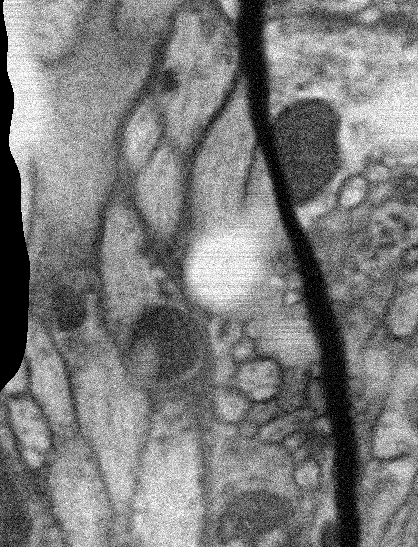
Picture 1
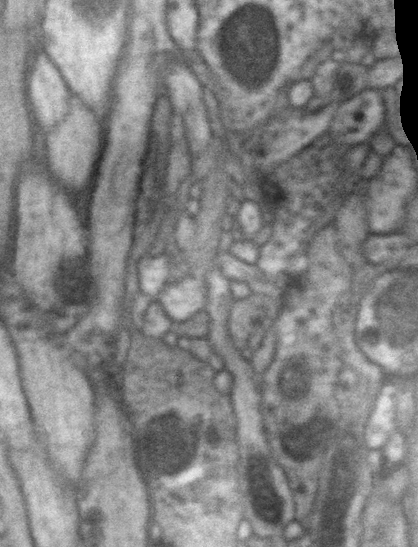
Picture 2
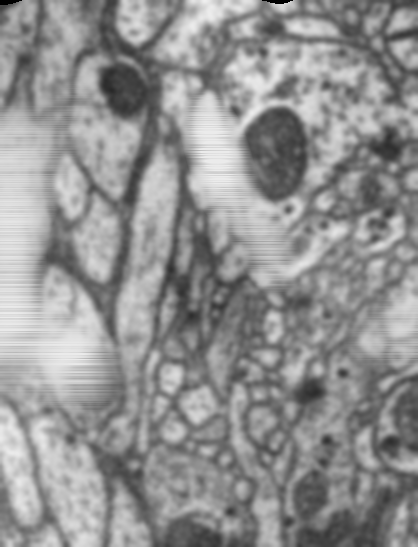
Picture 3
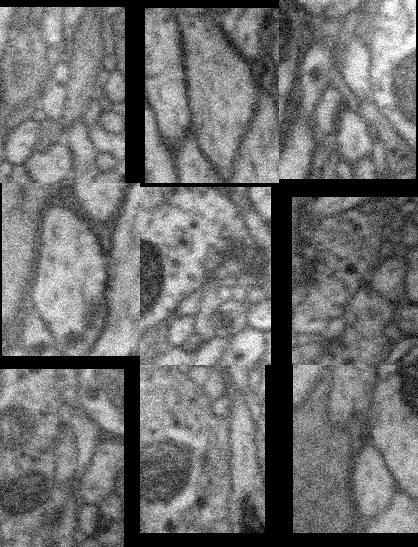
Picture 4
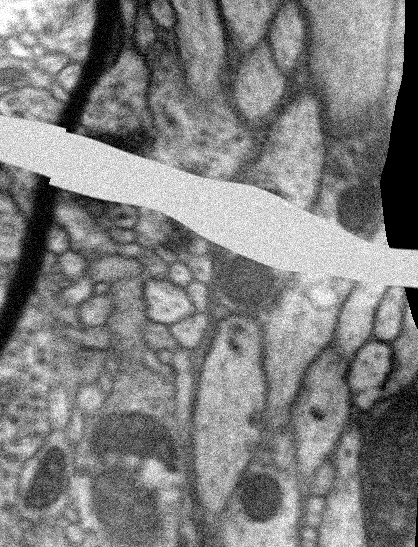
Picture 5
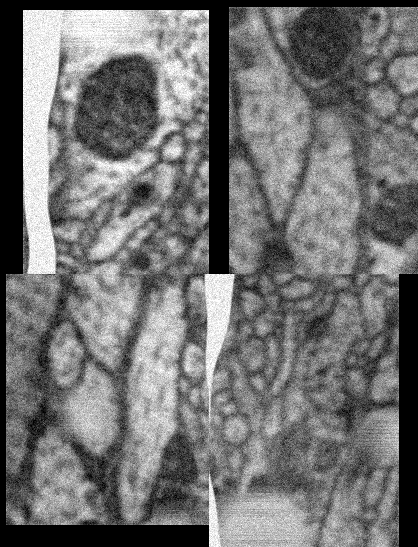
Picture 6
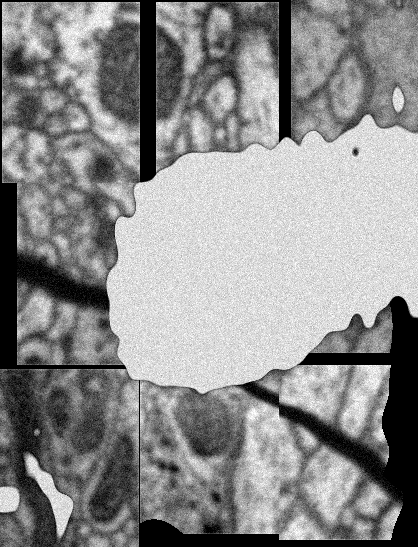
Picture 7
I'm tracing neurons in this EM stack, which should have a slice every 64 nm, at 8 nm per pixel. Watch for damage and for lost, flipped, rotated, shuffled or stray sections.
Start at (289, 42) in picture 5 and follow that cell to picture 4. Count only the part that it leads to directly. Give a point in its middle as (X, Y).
(373, 488)

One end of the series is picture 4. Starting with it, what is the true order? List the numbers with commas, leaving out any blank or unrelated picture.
4, 2, 3, 7, 6, 1, 5

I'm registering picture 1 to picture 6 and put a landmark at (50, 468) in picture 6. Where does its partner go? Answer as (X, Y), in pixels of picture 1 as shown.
(119, 254)

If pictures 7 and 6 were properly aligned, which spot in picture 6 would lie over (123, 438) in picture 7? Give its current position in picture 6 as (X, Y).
(257, 486)

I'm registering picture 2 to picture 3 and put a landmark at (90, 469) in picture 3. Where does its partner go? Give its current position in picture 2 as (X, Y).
(71, 366)

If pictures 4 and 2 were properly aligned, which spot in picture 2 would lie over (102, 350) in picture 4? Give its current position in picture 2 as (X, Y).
(84, 324)

